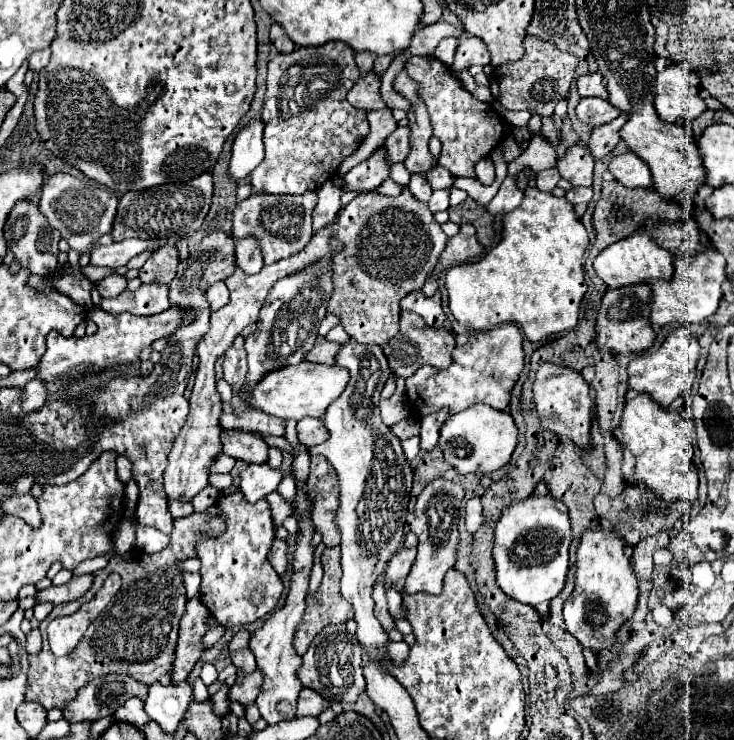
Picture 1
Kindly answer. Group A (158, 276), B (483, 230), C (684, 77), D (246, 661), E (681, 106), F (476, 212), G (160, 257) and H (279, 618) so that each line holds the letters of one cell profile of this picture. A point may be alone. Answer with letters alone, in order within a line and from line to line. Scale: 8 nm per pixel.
A G
B F
C E
D
H

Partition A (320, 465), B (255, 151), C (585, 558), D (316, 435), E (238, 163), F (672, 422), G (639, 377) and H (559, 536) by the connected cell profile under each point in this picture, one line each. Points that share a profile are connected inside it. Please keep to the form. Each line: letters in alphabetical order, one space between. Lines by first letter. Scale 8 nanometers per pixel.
A
B E
C
D
F
G
H

